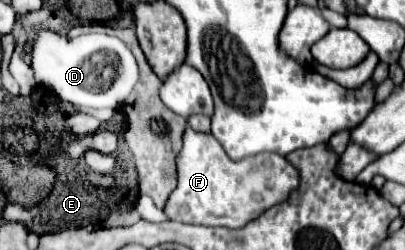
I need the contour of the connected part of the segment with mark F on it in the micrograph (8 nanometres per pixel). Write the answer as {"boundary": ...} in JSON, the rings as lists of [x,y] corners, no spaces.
{"boundary":[[[187,125],[184,135],[182,135],[182,149],[178,153],[178,185],[168,197],[164,205],[164,213],[168,221],[180,221],[180,223],[192,223],[192,225],[210,225],[210,227],[230,227],[238,229],[244,227],[248,221],[256,219],[262,215],[266,209],[282,203],[292,189],[298,187],[300,177],[298,171],[282,157],[276,153],[258,153],[254,157],[244,157],[242,161],[232,161],[222,145],[214,139],[210,133],[198,133]]]}

